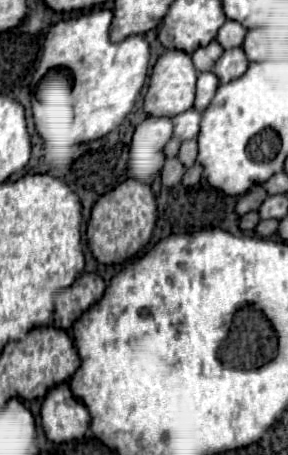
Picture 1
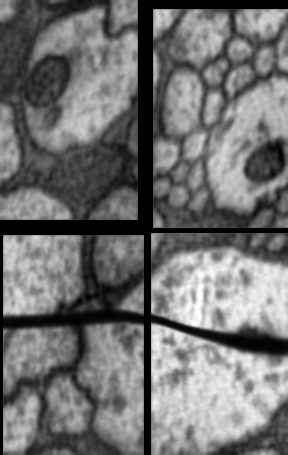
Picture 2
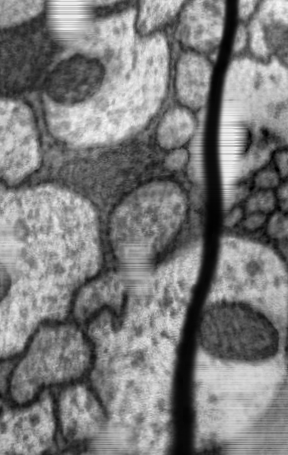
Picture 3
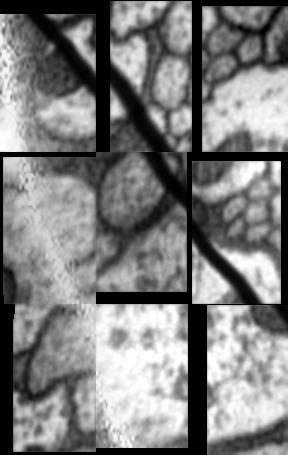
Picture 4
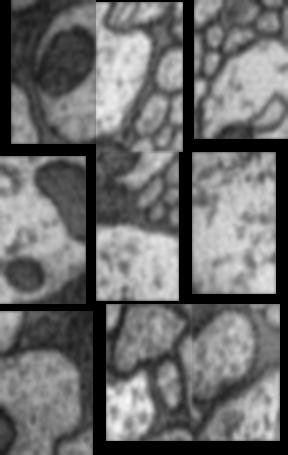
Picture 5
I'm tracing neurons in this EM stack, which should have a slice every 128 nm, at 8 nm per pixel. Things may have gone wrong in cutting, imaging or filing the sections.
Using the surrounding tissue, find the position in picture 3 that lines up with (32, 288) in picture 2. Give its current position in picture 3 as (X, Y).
(46, 267)

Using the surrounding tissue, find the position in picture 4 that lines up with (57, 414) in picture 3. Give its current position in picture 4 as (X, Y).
(68, 409)

